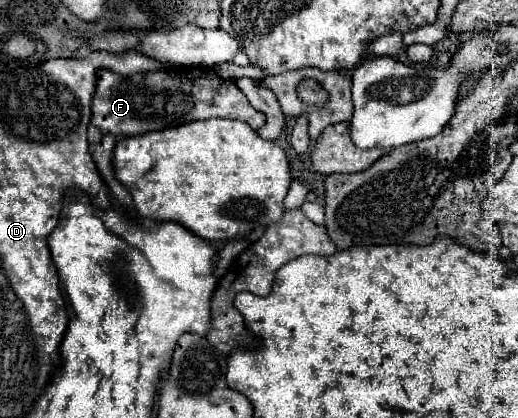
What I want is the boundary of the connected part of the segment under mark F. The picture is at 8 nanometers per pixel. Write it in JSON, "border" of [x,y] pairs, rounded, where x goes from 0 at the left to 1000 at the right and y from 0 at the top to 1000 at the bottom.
{"border":[[[187,165],[183,227],[176,242],[176,294],[195,318],[214,323],[272,323],[303,309],[326,309],[380,285],[438,280],[481,294],[485,309],[512,299],[512,275],[496,266],[450,189],[403,179],[346,179],[346,170],[284,170],[257,179],[230,179],[210,165]]]}

